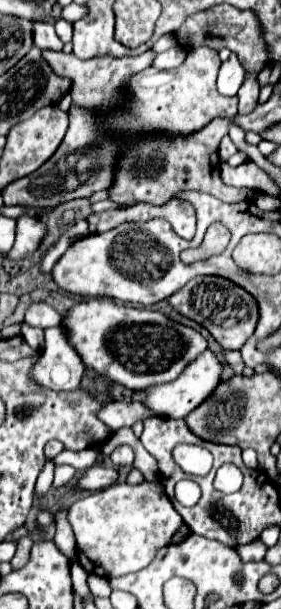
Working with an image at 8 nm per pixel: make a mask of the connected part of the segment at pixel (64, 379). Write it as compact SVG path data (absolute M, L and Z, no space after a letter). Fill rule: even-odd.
M45 328L45 350L41 358L31 366L29 378L49 390L81 390L81 378L85 366L81 358L71 350L71 344L65 340L63 328Z

